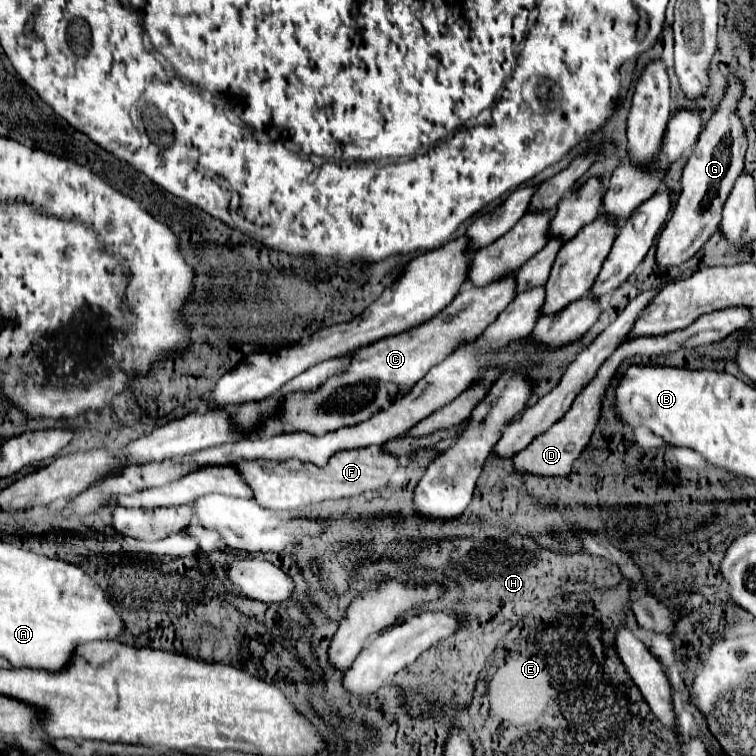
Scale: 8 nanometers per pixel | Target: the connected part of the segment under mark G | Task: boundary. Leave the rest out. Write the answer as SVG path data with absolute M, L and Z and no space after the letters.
M733 83L727 89L727 95L721 101L719 109L713 113L705 129L699 133L697 145L681 173L681 193L675 201L669 221L659 233L655 263L661 269L687 263L703 249L709 237L719 229L723 203L727 201L727 195L731 193L737 177L743 173L743 159L747 149L745 129L739 117L735 115L735 103L739 97L741 97L741 85Z

